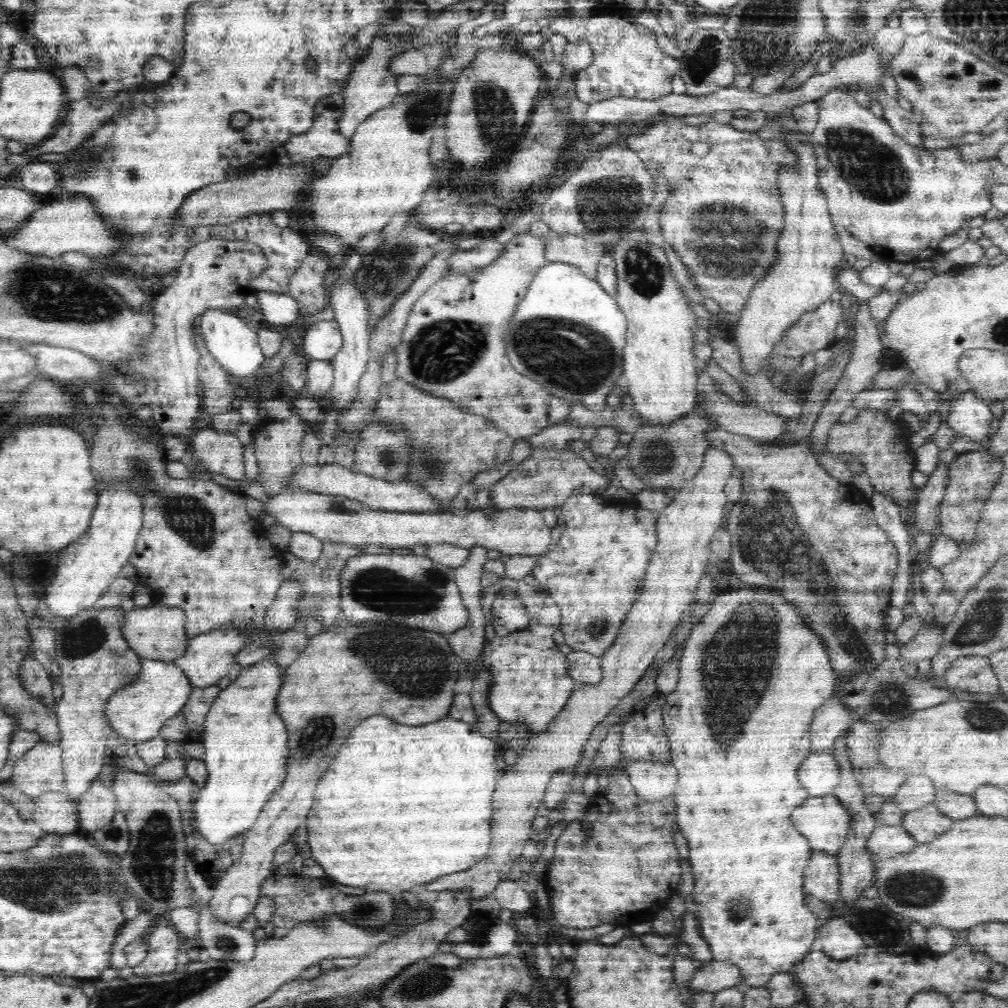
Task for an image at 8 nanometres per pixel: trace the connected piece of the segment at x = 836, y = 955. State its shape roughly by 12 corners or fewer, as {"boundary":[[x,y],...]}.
{"boundary":[[850,923],[819,924],[818,950],[839,961],[865,946]]}

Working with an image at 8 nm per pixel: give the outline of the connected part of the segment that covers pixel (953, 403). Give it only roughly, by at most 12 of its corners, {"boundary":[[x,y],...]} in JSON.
{"boundary":[[970,390],[951,398],[956,435],[983,445],[993,429],[990,402]]}

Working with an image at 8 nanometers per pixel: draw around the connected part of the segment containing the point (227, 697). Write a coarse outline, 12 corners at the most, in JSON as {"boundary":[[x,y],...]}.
{"boundary":[[278,664],[242,668],[205,716],[195,822],[242,839],[286,780]]}

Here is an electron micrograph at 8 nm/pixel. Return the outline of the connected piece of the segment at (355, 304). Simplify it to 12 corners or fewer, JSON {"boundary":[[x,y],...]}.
{"boundary":[[337,280],[328,303],[342,331],[323,396],[338,415],[356,400],[369,360],[370,311],[358,287]]}

